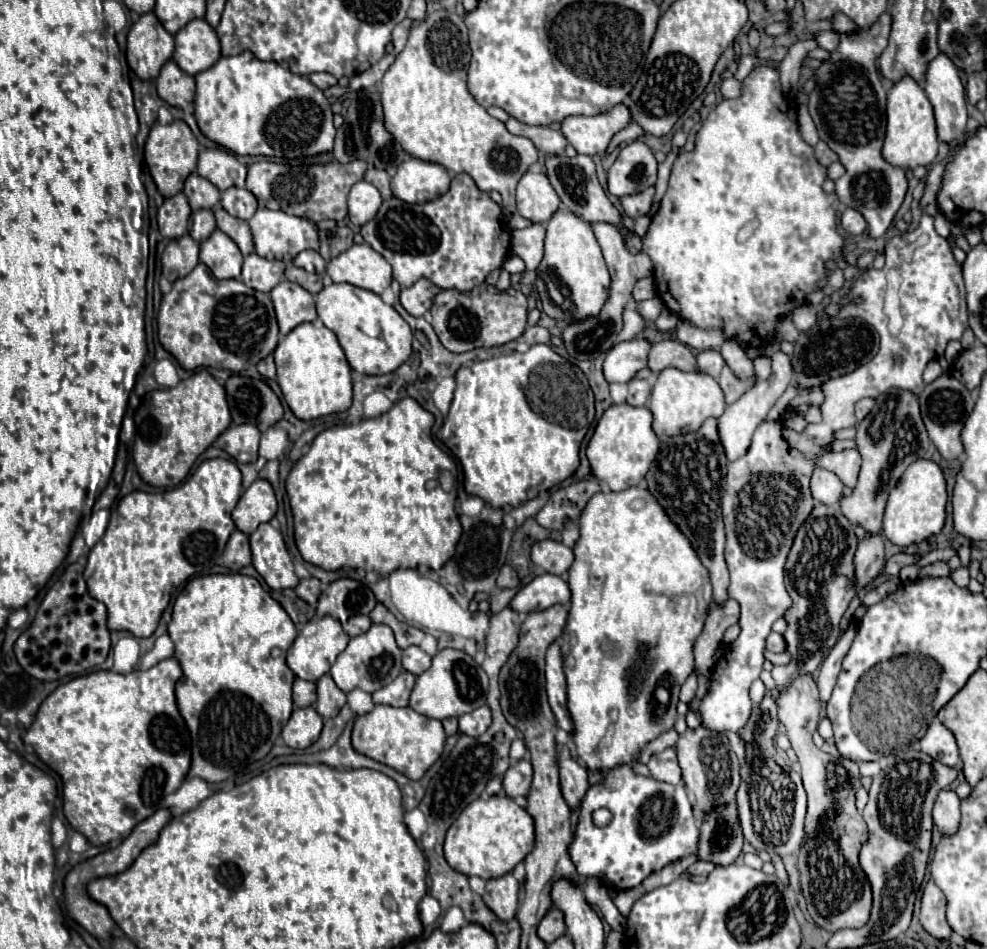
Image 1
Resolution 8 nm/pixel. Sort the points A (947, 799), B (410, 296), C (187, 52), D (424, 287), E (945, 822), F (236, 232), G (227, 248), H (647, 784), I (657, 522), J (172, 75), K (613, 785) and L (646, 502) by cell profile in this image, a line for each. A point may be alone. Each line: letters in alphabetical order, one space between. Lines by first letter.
A E
B D
C
F
G
H K
I L
J

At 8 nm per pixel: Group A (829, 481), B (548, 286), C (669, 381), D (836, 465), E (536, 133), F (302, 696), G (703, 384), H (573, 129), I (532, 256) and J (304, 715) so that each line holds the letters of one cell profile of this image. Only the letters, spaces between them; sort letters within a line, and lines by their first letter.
A
B
C G
D
E
F
H
I
J

